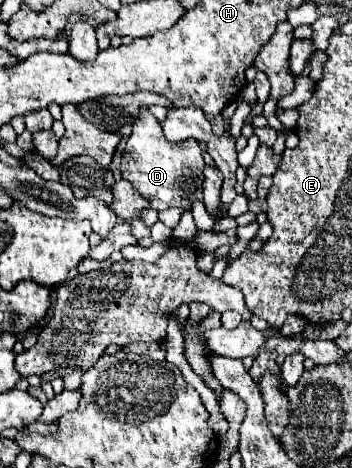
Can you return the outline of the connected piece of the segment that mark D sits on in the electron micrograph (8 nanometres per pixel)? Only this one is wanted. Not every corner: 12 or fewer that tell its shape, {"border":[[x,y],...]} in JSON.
{"border":[[141,109],[123,179],[155,211],[201,201],[197,139],[169,143]]}

